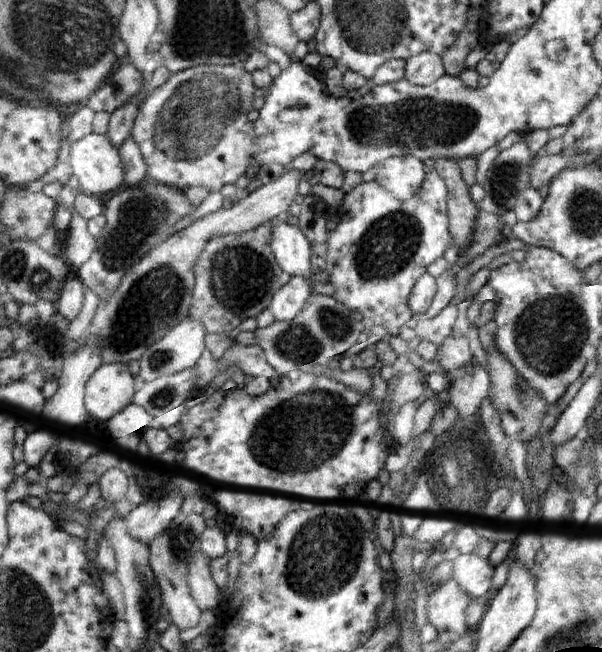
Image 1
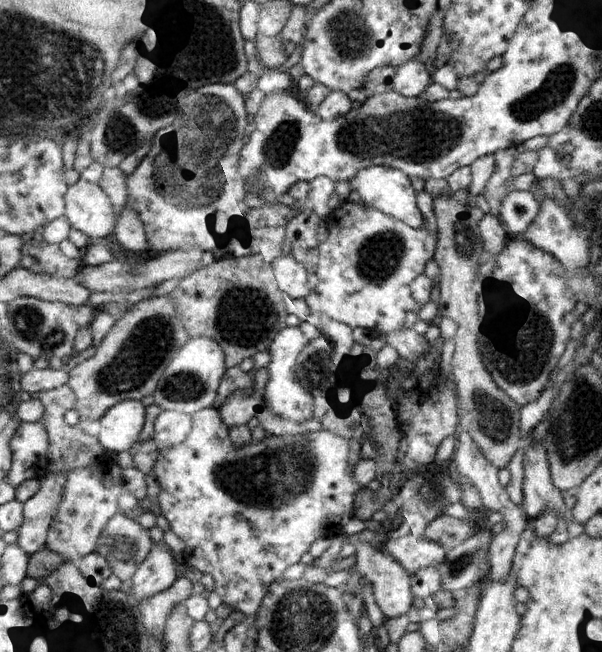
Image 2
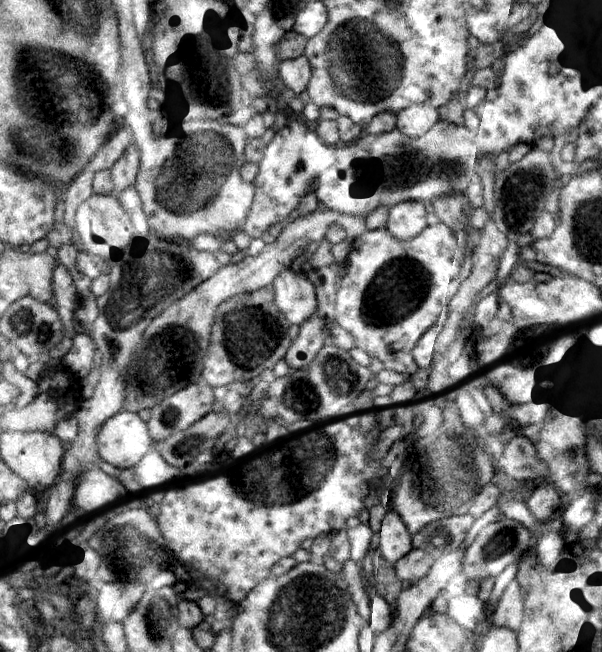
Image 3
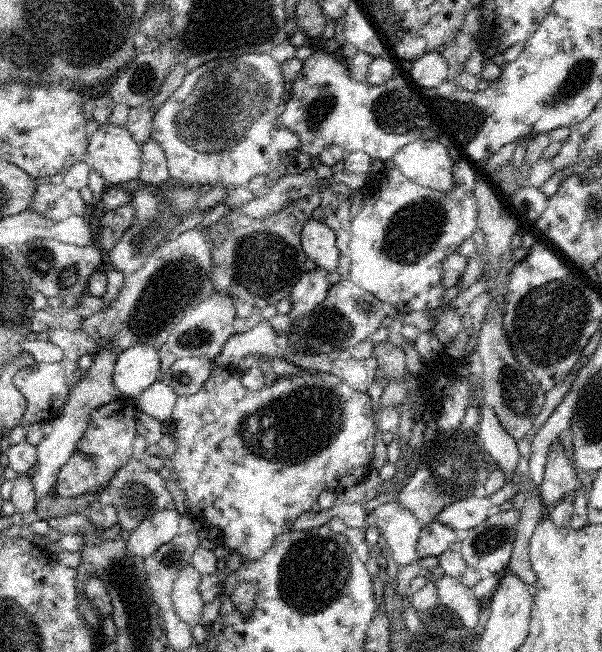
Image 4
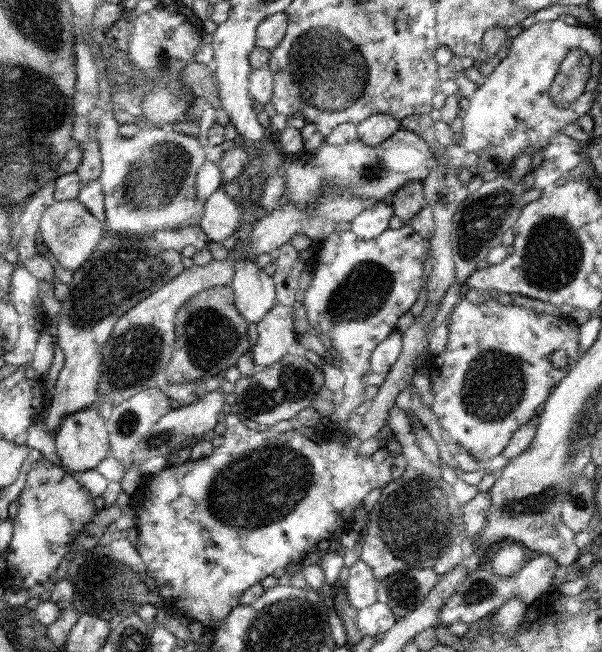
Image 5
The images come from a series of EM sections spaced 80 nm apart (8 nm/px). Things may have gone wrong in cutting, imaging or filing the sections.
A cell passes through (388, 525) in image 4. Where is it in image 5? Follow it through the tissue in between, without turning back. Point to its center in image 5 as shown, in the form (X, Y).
(362, 589)

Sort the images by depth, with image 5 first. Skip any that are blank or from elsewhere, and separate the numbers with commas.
5, 3, 1, 4, 2

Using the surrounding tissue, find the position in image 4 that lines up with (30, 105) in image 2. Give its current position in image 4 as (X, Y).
(52, 48)

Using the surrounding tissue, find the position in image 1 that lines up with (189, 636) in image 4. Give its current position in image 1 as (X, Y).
(194, 617)

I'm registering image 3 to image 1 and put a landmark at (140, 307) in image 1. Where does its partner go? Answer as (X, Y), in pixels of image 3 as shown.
(149, 363)

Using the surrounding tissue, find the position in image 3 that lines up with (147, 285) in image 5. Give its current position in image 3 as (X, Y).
(189, 285)

